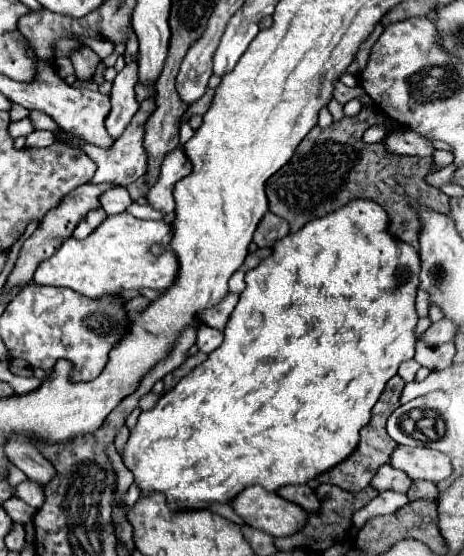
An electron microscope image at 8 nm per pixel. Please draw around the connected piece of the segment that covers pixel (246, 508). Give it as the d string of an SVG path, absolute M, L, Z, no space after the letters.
M260 485L246 487L230 501L230 505L246 525L266 531L272 537L290 535L306 519L302 507L280 499L276 493L264 491Z

